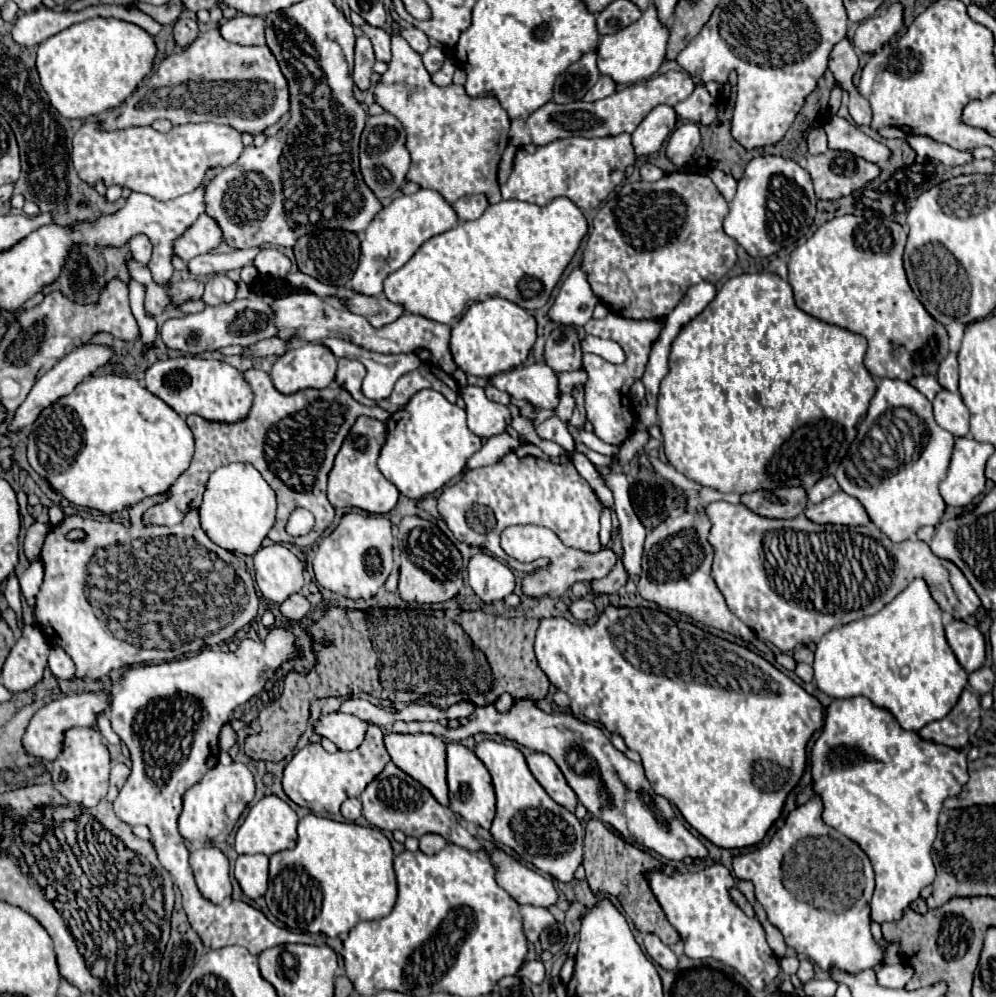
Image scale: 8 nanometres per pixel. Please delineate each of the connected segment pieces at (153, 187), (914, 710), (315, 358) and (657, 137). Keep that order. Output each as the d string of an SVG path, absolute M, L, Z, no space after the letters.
M86 122L74 136L72 162L78 178L88 186L104 182L104 186L130 188L132 192L148 194L156 200L172 200L182 194L194 192L206 180L208 168L232 166L242 154L242 134L232 126L214 122L180 124L162 134L150 126L102 132L94 122Z
M918 578L906 590L902 590L890 604L886 604L878 614L850 622L824 634L816 648L814 682L824 694L832 698L866 696L878 708L892 712L904 730L918 732L928 722L942 720L954 708L968 678L966 670L958 664L954 652L946 642L942 610L932 600L926 582Z
M316 342L294 344L282 354L270 372L274 388L282 394L294 394L306 388L324 390L334 382L336 358Z
M656 106L648 118L632 132L632 146L636 152L636 158L648 158L650 154L656 154L664 140L674 132L676 128L676 112L670 106Z

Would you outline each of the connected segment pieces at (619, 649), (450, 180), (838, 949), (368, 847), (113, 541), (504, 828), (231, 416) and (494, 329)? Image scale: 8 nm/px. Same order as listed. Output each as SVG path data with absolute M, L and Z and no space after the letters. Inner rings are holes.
M610 606L610 612L604 612L596 620L596 624L592 624L592 626L572 624L566 618L542 618L540 626L536 630L534 652L536 652L538 666L548 676L550 684L570 696L570 710L586 716L590 722L600 722L602 726L606 726L608 732L620 734L624 738L626 746L640 754L646 778L650 780L654 792L668 798L670 802L674 802L676 808L680 810L680 814L684 816L684 820L694 830L698 830L712 844L716 844L720 848L726 848L726 850L748 848L748 846L754 846L754 844L758 844L766 838L768 830L772 828L772 824L782 814L786 796L798 786L800 778L806 772L806 760L808 760L806 746L808 746L808 740L812 738L814 732L824 728L822 704L814 696L810 696L802 686L798 686L794 680L790 680L786 674L782 674L778 668L774 668L770 662L766 662L762 656L750 652L748 648L732 644L728 640L722 640L722 638L718 638L710 632L704 632L702 628L698 628L694 624L688 624L688 622L680 624L680 622L672 620L668 614L664 614L660 610L614 608L614 606ZM694 654L704 656L704 660L698 662L698 666L692 664L692 660L696 658Z
M396 34L392 36L392 62L388 64L388 72L382 74L374 98L382 108L400 118L406 130L406 146L412 156L408 180L418 182L422 188L438 190L440 194L444 194L444 198L448 198L448 202L456 202L458 198L468 194L490 194L490 204L500 202L500 186L496 180L496 172L500 156L508 146L510 118L506 110L500 106L498 98L494 96L470 98L464 92L464 88L456 84L450 84L446 88L434 86L430 74L422 66L420 54L414 52L408 46L408 42L404 42L404 38Z
M812 796L806 804L792 810L784 826L768 844L734 858L732 866L738 880L748 880L754 884L758 902L764 906L768 920L784 934L786 944L800 956L810 958L822 970L836 968L848 974L858 974L866 968L878 966L878 962L896 964L902 960L900 946L890 942L890 948L882 952L870 934L870 898L874 892L874 870L870 858L856 842L822 820L820 796Z
M308 814L298 822L298 844L292 850L284 850L270 856L270 882L266 892L266 904L282 924L292 930L310 934L324 934L328 938L340 938L356 926L358 920L376 920L390 914L396 902L396 874L392 868L390 840L374 826L358 826L352 822L336 822L316 814Z
M150 498L138 502L134 508L130 508L130 526L122 526L116 522L96 522L96 520L88 520L82 516L66 516L64 522L60 522L58 526L54 526L42 546L40 552L40 562L44 566L44 582L40 586L40 592L36 594L36 606L34 606L34 616L44 632L44 636L48 640L54 640L56 646L60 646L74 662L76 666L76 678L102 678L112 670L124 668L124 666L134 666L134 664L142 664L142 662L162 662L162 660L174 660L182 654L188 652L196 652L202 650L204 646L216 646L220 642L224 642L226 638L234 636L242 626L246 626L248 622L254 620L256 612L258 612L258 596L254 590L254 582L246 570L246 564L242 558L238 558L236 554L220 548L218 544L214 544L206 532L200 528L198 522L198 510L190 510L186 514L186 518L176 524L176 526L148 526L142 518L142 512L150 506ZM74 528L80 528L86 532L84 540L68 540L62 532L70 532Z
M484 740L474 748L476 756L490 770L496 788L496 818L492 822L492 836L496 842L512 848L520 860L532 864L558 882L570 882L576 868L582 864L584 828L576 814L560 808L546 790L536 782L526 766L524 754L512 746L494 740Z
M178 356L160 360L146 370L144 382L148 392L164 400L180 416L198 414L210 422L224 422L224 424L242 422L250 414L254 402L254 392L246 382L244 374L228 366L226 362L214 358Z
M488 298L484 302L472 304L464 318L452 328L450 350L460 370L472 376L490 378L526 362L534 342L536 320L528 310L506 298Z

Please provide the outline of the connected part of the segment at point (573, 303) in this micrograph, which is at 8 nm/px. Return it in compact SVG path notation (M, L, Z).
M576 268L564 280L560 294L550 308L550 318L562 324L586 324L592 318L596 304L598 298L592 294L586 274Z

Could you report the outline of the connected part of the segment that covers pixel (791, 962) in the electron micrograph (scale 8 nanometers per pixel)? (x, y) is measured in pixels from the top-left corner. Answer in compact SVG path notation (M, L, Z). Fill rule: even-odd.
M796 956L780 958L780 968L782 968L782 972L786 972L788 976L796 974L796 972L798 972L798 966L800 966L800 962L798 962L798 958L796 958Z

